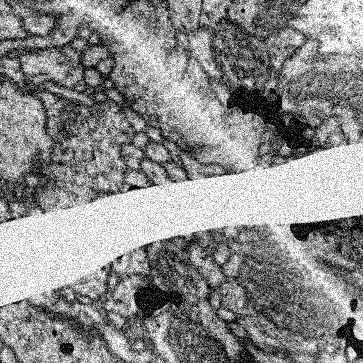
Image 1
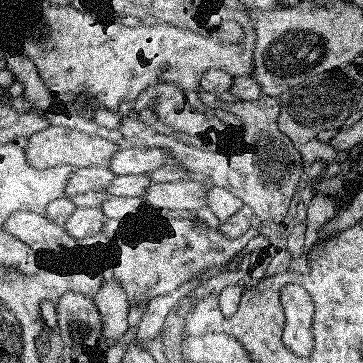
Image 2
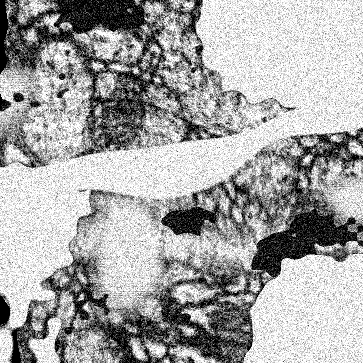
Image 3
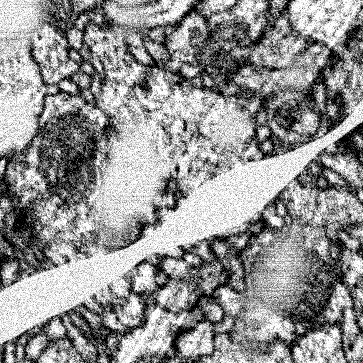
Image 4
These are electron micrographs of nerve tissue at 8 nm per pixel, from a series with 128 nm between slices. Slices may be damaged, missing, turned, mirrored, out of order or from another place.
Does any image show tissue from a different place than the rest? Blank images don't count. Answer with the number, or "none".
2

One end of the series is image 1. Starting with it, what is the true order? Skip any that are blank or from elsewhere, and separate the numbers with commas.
1, 3, 4

